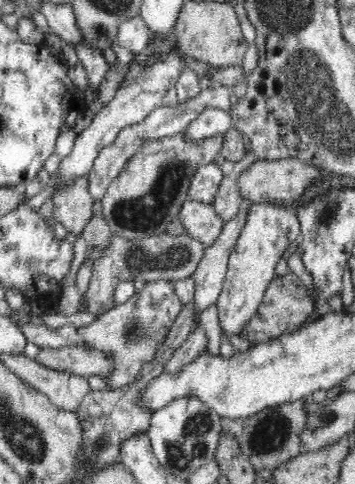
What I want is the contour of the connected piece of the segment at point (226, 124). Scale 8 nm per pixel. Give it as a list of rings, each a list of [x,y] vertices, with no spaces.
[[[206,108],[186,126],[184,134],[190,141],[202,141],[226,133],[232,127],[229,111],[219,108]]]

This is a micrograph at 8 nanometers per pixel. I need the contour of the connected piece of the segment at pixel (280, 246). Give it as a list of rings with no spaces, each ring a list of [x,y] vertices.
[[[270,202],[253,203],[248,212],[248,220],[240,230],[240,236],[227,262],[227,271],[215,302],[218,310],[223,341],[226,336],[240,335],[245,331],[250,318],[262,304],[268,283],[274,278],[276,264],[292,242],[300,239],[300,221],[294,206],[282,206]]]

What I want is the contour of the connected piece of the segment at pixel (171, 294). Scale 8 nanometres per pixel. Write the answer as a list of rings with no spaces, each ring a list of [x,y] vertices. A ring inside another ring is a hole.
[[[149,281],[145,287],[136,290],[127,301],[99,314],[90,326],[84,328],[69,325],[50,330],[42,322],[18,321],[18,324],[25,332],[27,341],[38,345],[40,349],[84,347],[84,349],[100,350],[104,355],[112,355],[114,370],[107,374],[105,379],[108,389],[114,391],[136,381],[146,365],[158,358],[159,348],[169,336],[169,331],[182,307],[180,298],[174,291],[173,281]]]

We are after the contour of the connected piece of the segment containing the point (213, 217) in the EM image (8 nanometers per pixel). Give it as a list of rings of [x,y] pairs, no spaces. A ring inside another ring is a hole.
[[[187,199],[182,204],[178,220],[184,225],[185,232],[205,247],[209,247],[218,238],[225,225],[212,204],[192,199]]]

